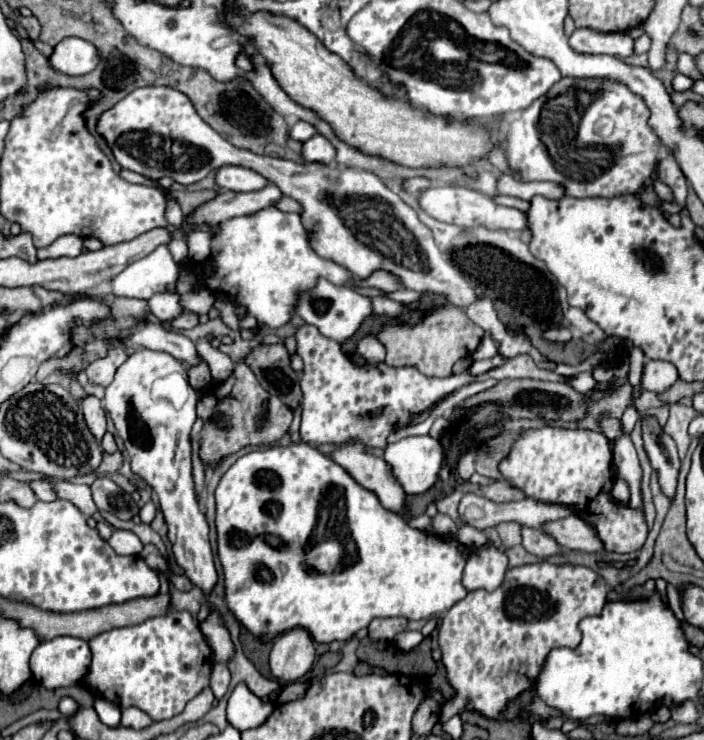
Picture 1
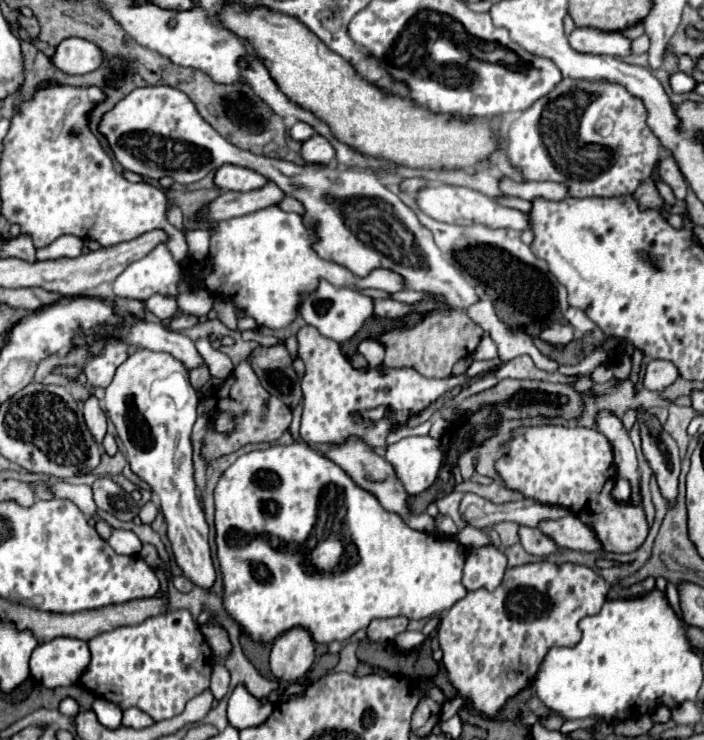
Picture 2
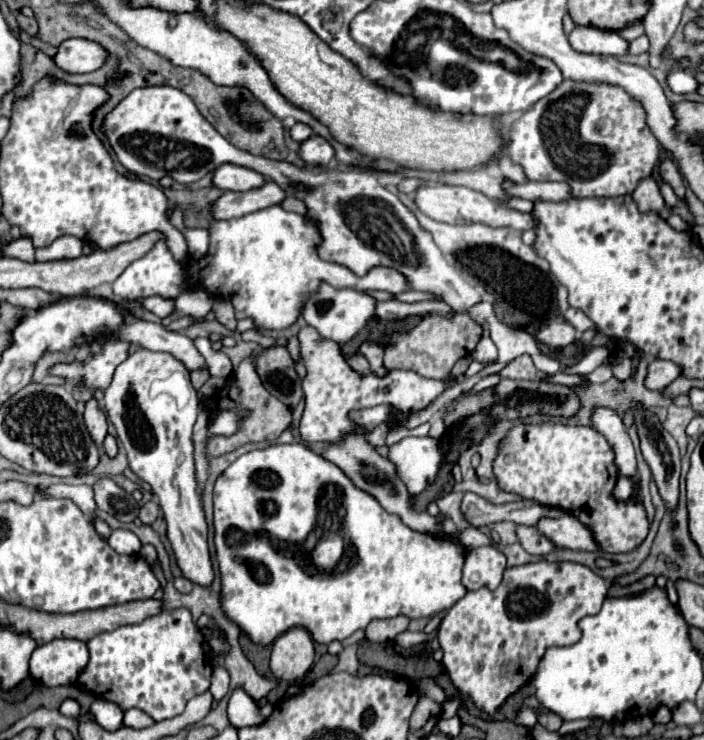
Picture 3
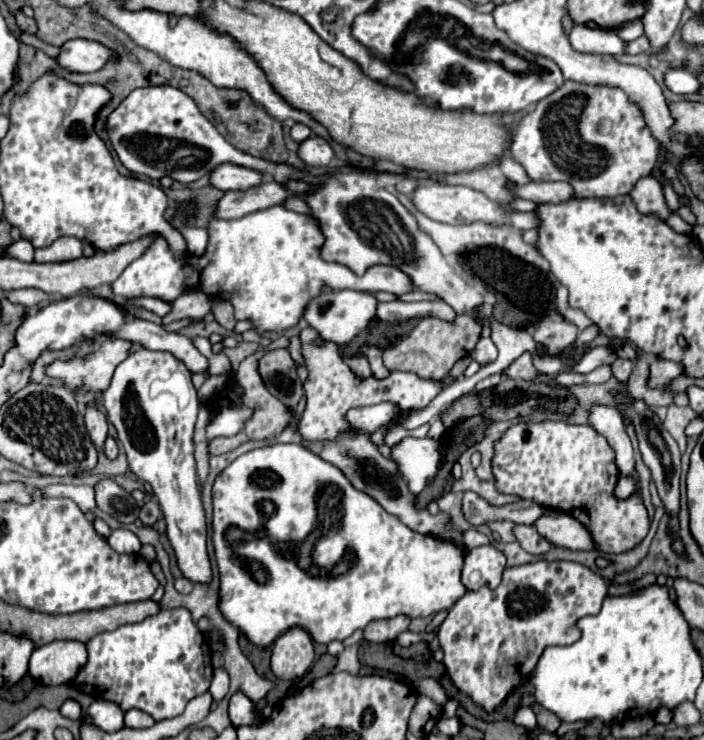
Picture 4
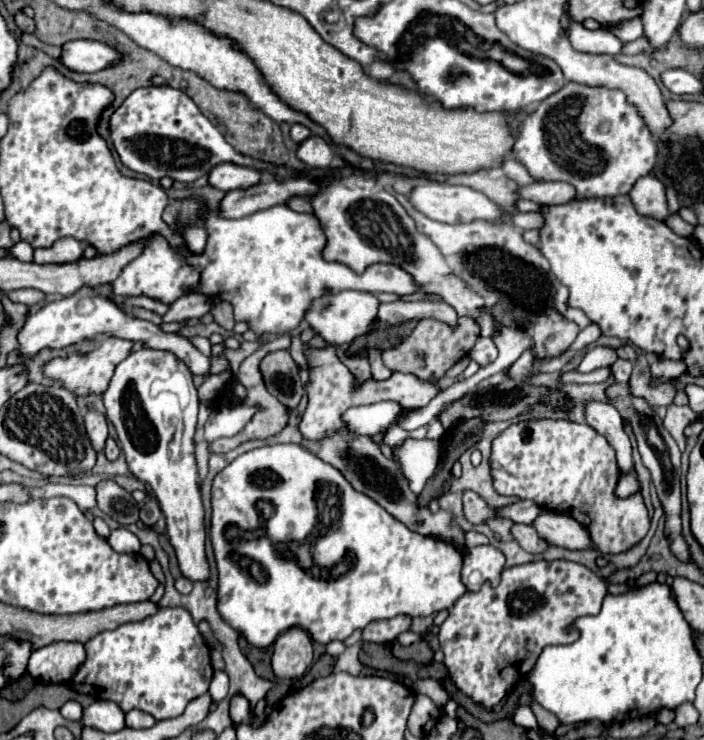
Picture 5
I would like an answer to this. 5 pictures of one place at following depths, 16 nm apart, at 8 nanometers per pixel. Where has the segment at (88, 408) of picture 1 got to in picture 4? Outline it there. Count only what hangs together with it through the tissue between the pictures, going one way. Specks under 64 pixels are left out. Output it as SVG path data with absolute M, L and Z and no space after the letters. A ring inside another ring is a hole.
M92 404L86 410L86 430L88 430L88 436L90 436L92 444L96 446L96 450L102 450L104 440L108 436L108 424L106 424L106 416L102 412L98 412Z

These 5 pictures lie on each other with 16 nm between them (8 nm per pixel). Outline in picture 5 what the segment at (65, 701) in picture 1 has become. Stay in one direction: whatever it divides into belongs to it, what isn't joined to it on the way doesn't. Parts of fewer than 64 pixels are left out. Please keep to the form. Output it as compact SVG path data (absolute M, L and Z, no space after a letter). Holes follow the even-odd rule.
M66 702L60 712L66 720L80 720L82 718L82 706L78 702Z

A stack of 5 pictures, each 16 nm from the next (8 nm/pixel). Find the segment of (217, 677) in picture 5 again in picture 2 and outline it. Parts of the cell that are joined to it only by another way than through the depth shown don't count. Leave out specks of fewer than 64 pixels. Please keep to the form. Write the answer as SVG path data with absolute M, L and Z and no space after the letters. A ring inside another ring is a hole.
M216 664L212 670L212 684L210 684L210 692L214 694L216 700L224 698L229 691L230 674L222 664Z

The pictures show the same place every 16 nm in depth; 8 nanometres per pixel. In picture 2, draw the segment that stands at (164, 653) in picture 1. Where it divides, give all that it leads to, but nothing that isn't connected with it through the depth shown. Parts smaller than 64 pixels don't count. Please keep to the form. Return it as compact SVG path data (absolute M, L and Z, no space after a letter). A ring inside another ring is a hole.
M166 610L160 616L152 616L136 626L122 626L112 632L102 632L88 642L90 664L78 680L78 686L86 692L92 692L96 698L110 700L122 710L140 708L148 716L158 720L168 720L178 716L186 702L210 686L212 674L212 650L206 644L198 624L194 622L188 610Z

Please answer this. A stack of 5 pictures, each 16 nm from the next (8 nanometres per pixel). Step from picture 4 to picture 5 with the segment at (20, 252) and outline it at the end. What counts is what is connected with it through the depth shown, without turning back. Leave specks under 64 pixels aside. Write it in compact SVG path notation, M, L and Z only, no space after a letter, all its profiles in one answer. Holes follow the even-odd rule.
M20 240L18 244L12 246L10 252L12 252L14 258L18 258L18 260L22 260L22 262L32 262L32 252L34 252L34 248L32 248L28 242Z

